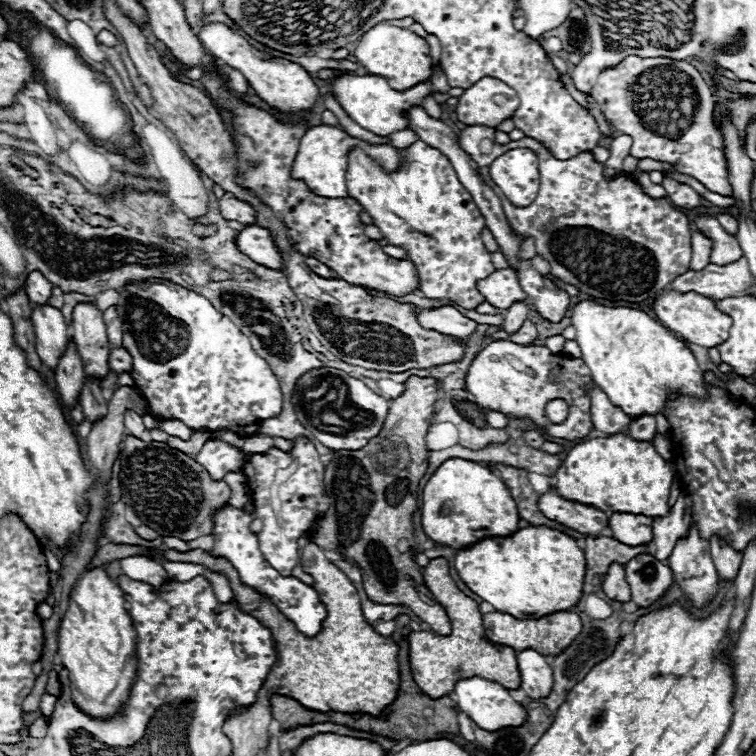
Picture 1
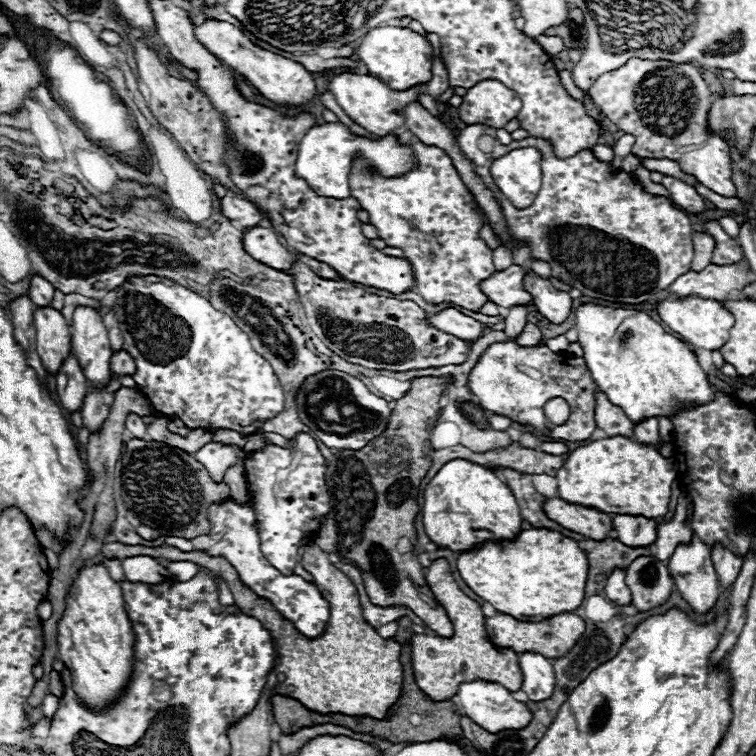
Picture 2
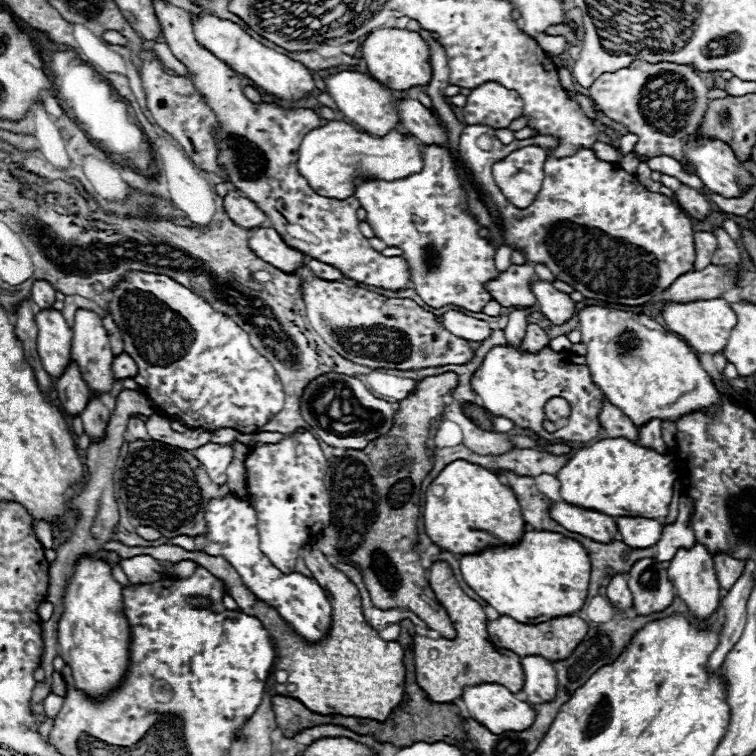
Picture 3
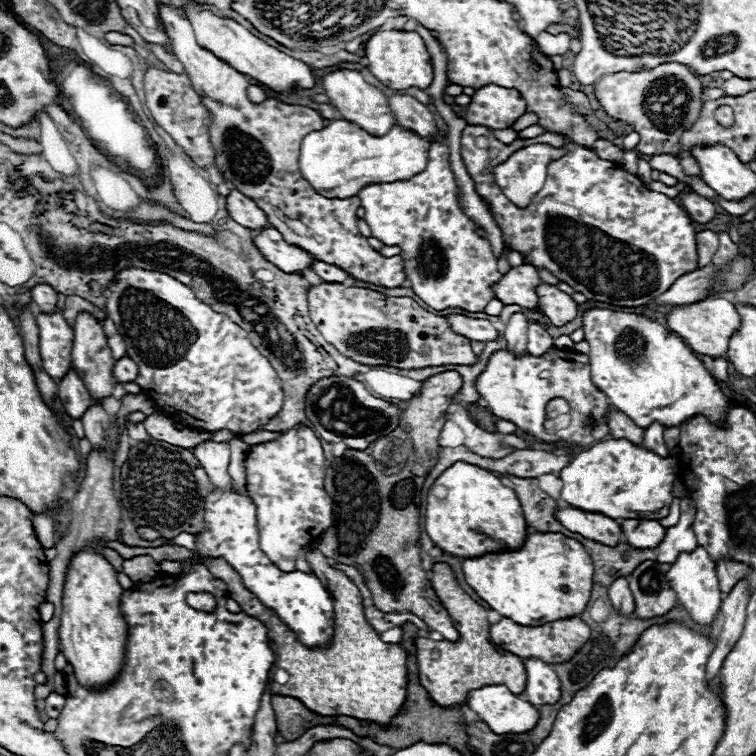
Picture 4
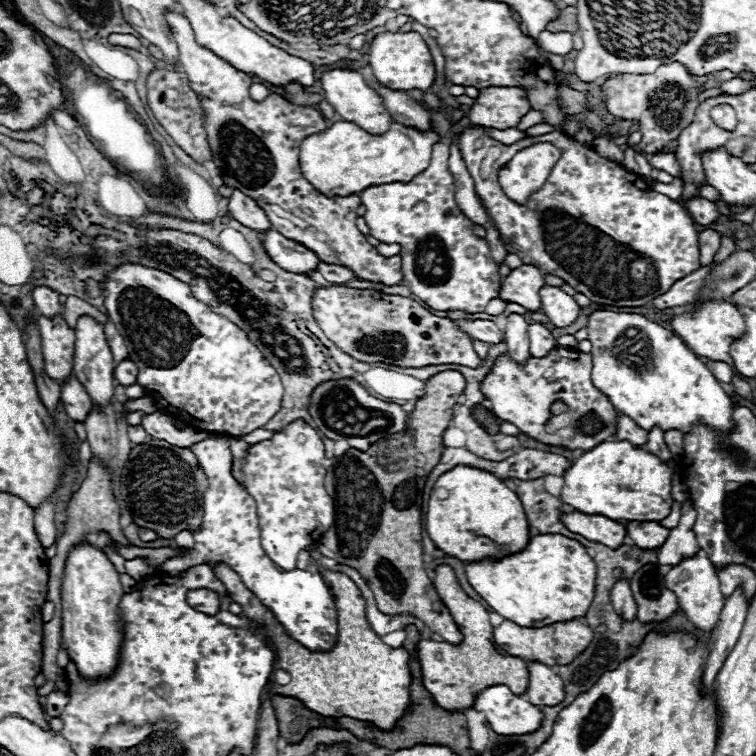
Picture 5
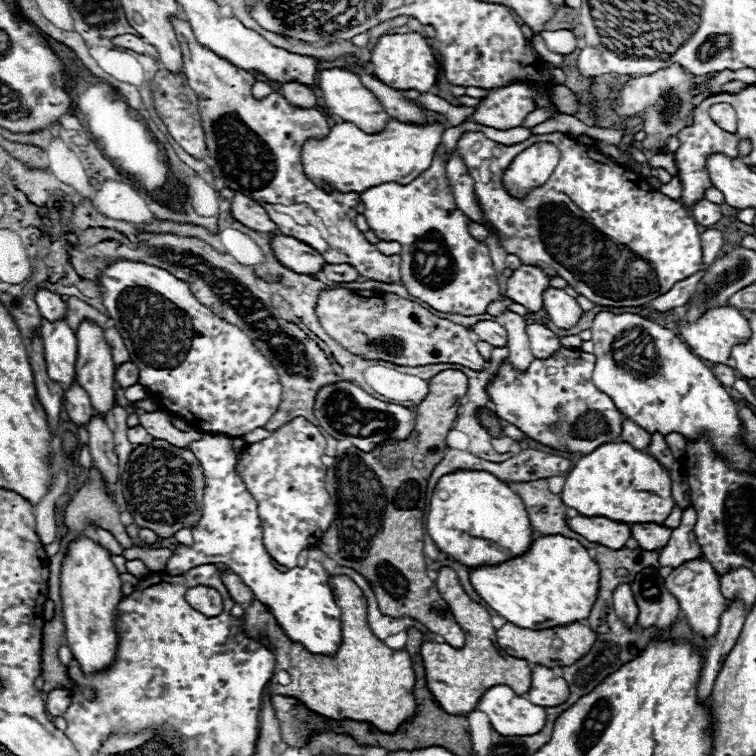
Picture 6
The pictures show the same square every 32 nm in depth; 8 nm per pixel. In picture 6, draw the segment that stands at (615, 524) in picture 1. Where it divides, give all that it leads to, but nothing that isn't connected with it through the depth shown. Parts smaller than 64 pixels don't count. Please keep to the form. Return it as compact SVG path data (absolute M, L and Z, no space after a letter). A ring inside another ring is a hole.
M646 522L646 524L630 524L630 536L638 542L640 548L644 550L660 550L660 546L664 546L664 542L668 542L670 538L670 528L666 526L658 526L654 522Z

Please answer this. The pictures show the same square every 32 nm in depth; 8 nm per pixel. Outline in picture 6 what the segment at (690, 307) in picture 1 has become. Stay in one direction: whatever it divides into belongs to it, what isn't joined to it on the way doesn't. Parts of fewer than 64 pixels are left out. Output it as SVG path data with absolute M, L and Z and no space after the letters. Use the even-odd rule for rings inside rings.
M718 306L718 308L708 308L696 322L686 322L686 320L678 320L676 322L678 334L682 336L682 340L690 346L690 350L710 362L720 362L726 366L734 366L734 360L730 356L730 350L734 344L744 342L750 336L750 328L746 318L732 306Z

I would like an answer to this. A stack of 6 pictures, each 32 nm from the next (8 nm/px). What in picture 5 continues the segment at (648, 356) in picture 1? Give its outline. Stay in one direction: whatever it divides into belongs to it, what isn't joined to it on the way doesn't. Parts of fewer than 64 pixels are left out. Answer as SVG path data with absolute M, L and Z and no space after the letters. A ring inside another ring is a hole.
M594 310L588 316L586 330L592 342L594 386L640 428L660 426L664 432L672 428L688 432L692 424L704 420L718 432L730 432L734 402L678 334L640 314L610 310Z

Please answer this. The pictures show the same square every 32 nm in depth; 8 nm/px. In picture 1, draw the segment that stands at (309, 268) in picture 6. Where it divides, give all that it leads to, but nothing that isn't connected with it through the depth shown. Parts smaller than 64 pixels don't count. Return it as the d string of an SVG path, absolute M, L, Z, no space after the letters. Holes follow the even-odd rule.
M244 226L236 236L236 248L246 254L256 264L268 266L268 268L280 268L280 252L274 248L270 234L258 226Z

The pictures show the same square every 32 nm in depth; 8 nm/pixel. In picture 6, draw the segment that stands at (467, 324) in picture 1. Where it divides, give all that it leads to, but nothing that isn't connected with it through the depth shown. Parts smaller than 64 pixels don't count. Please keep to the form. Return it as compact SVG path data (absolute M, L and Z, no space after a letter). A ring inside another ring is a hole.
M492 320L476 322L476 324L470 326L468 330L470 330L472 334L476 334L480 340L484 340L484 342L488 342L488 344L492 344L492 346L504 346L504 344L508 342L506 330L504 330L500 324L492 322Z

